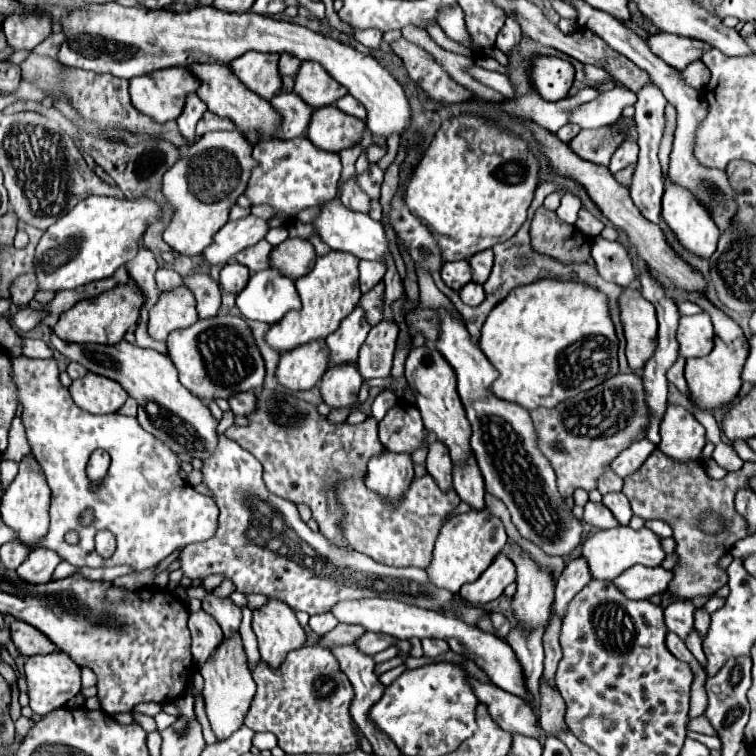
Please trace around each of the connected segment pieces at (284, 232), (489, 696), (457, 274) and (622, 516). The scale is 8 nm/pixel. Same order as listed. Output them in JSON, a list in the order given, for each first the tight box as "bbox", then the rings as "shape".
[{"bbox":[265,226,289,247],"shape":[[[280,226],[276,228],[271,228],[265,239],[273,245],[273,247],[279,245],[289,237],[288,228],[286,226]]]},{"bbox":[469,677,541,739],"shape":[[[473,677],[469,681],[475,689],[477,699],[489,707],[489,713],[491,713],[493,721],[503,731],[507,731],[511,735],[519,733],[519,735],[539,739],[541,727],[539,727],[537,715],[525,699],[521,699],[517,695],[511,695],[511,693],[491,685],[491,683],[479,683]]]},{"bbox":[441,261,471,291],"shape":[[[467,261],[445,263],[441,269],[441,277],[443,277],[447,287],[459,291],[463,285],[467,285],[471,281],[471,267]]]},{"bbox":[603,493,633,525],"shape":[[[623,493],[603,495],[603,505],[617,517],[617,521],[619,521],[621,525],[629,525],[629,519],[633,517],[633,513],[631,513],[629,499],[627,499]]]}]

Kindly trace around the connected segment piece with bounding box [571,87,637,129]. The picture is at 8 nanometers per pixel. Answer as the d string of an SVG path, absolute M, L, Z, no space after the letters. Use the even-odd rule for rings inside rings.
M615 87L611 91L601 93L595 101L579 105L573 115L571 123L577 123L583 129L595 129L615 123L621 117L621 111L627 105L633 105L637 101L637 95L625 87Z

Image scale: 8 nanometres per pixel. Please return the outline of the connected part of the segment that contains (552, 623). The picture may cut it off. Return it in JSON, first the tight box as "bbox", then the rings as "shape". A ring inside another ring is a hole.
{"bbox":[543,611,561,685],"shape":[[[553,611],[553,619],[549,619],[549,627],[543,635],[543,649],[545,649],[545,671],[543,677],[547,683],[555,685],[553,677],[561,659],[561,647],[559,647],[559,631],[561,631],[561,617]]]}

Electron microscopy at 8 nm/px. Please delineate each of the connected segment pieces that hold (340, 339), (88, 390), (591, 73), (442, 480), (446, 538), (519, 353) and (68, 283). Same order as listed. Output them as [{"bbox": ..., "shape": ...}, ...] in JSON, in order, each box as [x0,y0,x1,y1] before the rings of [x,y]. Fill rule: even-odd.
[{"bbox":[325,305,371,367],"shape":[[[357,305],[357,307],[341,321],[341,327],[337,327],[337,331],[333,331],[333,335],[329,335],[329,339],[325,339],[327,345],[329,345],[329,349],[331,349],[329,367],[357,361],[359,347],[363,345],[363,341],[365,341],[369,329],[371,329],[371,327],[369,327],[369,323],[367,323],[367,319],[365,319],[365,313],[363,313],[361,307]]]},{"bbox":[71,373,127,415],"shape":[[[87,373],[85,377],[73,381],[71,397],[77,407],[95,415],[105,415],[119,411],[127,399],[127,393],[117,381]]]},{"bbox":[585,65,609,83],"shape":[[[585,65],[585,73],[587,73],[587,79],[591,83],[603,83],[605,79],[609,79],[609,75],[603,71],[603,69],[597,69],[597,67],[591,67],[591,65]]]},{"bbox":[427,439,453,491],"shape":[[[433,439],[429,443],[429,453],[427,453],[427,471],[429,475],[437,481],[437,485],[443,491],[451,489],[451,473],[453,473],[453,461],[449,457],[449,449],[439,441]]]},{"bbox":[427,509,507,593],"shape":[[[487,509],[453,515],[449,521],[445,521],[435,541],[433,561],[427,567],[431,583],[451,593],[457,593],[461,585],[475,581],[491,565],[491,561],[495,559],[497,553],[501,553],[505,543],[507,543],[507,533],[501,519],[491,515]]]},{"bbox":[479,279,619,409],"shape":[[[539,279],[525,287],[515,287],[487,317],[479,347],[499,371],[499,379],[493,383],[493,393],[505,401],[513,401],[525,409],[547,407],[553,409],[561,401],[575,397],[579,391],[587,391],[607,381],[619,371],[617,349],[619,339],[615,325],[609,317],[609,299],[605,293],[581,283]]]},{"bbox":[35,197,161,291],"shape":[[[87,197],[67,215],[57,219],[41,237],[35,253],[35,273],[41,289],[63,291],[85,283],[111,277],[121,265],[129,263],[139,251],[139,239],[161,219],[161,207],[149,199]]]}]

